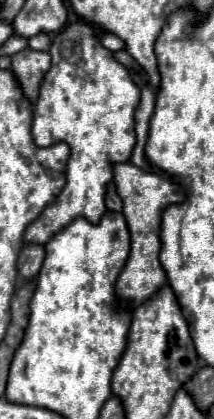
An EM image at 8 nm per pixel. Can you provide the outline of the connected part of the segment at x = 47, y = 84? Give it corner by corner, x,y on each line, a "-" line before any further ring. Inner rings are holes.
84,21
68,25
54,37
50,55
52,67
44,75
34,105
32,137
38,147
56,143
70,145
70,157
66,165
66,185
56,203
48,205
24,233
24,243
36,245
46,245
78,217
94,225
100,223
106,213
106,189
114,179
112,167
130,161
136,145
134,111
140,103
140,89
130,79
128,69
112,57
112,51
98,43
92,25

